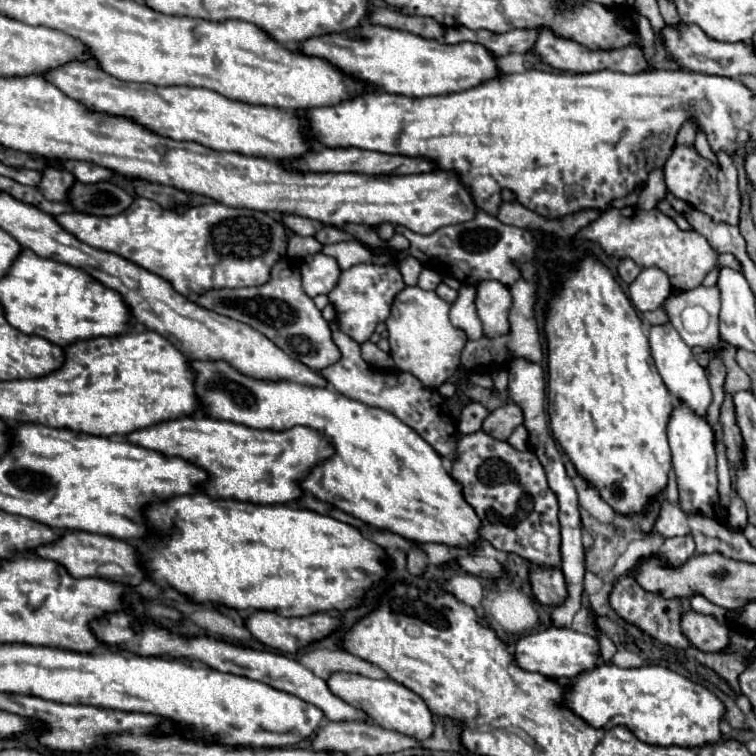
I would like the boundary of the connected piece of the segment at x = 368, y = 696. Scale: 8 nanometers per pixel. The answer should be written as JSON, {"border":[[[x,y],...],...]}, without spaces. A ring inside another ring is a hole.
{"border":[[[337,671],[337,673],[333,673],[329,677],[327,685],[337,697],[347,701],[349,705],[355,705],[357,709],[363,709],[367,713],[367,717],[371,717],[371,721],[375,721],[383,729],[397,731],[397,733],[413,737],[417,741],[429,739],[433,735],[433,731],[435,731],[433,713],[429,711],[427,703],[417,693],[413,693],[411,689],[407,689],[405,685],[401,685],[397,681],[369,679],[369,677],[363,677],[363,675]]]}

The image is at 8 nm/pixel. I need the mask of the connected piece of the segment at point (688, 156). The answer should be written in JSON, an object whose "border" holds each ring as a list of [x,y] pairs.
{"border":[[[675,145],[671,157],[663,165],[663,177],[667,191],[677,199],[687,201],[691,207],[707,213],[715,221],[737,225],[739,223],[739,187],[737,187],[737,169],[733,159],[727,153],[717,153],[721,169],[715,169],[707,159],[703,159],[693,147]]]}

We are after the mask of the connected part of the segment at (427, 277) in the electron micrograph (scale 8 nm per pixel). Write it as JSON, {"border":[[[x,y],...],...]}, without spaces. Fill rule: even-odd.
{"border":[[[423,269],[421,275],[419,275],[419,281],[417,281],[417,285],[419,285],[421,289],[431,289],[431,291],[433,291],[439,283],[441,283],[441,277],[439,277],[433,269]]]}

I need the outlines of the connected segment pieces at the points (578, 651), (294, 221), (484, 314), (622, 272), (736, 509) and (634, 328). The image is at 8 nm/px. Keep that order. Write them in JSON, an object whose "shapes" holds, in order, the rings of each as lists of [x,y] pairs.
{"shapes":[[[[549,627],[541,633],[533,633],[533,635],[525,635],[515,643],[515,663],[525,669],[525,671],[533,671],[533,673],[541,673],[549,679],[561,679],[561,681],[569,681],[573,677],[577,677],[581,671],[593,669],[597,665],[597,655],[599,655],[599,645],[597,639],[585,633],[577,633],[573,629],[559,629],[559,627]]],[[[285,215],[283,223],[297,235],[315,235],[323,227],[323,223],[319,223],[319,221],[311,221],[311,219],[297,217],[297,215]]],[[[481,281],[477,285],[477,313],[483,323],[485,337],[501,337],[509,333],[509,287],[499,281]]],[[[623,259],[623,261],[619,263],[617,271],[619,271],[619,277],[621,277],[627,285],[631,285],[631,283],[635,281],[635,277],[641,273],[641,269],[639,269],[631,259]]],[[[731,479],[731,505],[729,505],[729,521],[727,525],[731,529],[745,529],[747,525],[747,509],[743,505],[743,499],[735,491],[735,483]]],[[[591,255],[585,257],[579,263],[579,267],[573,271],[561,269],[559,265],[553,265],[553,269],[557,269],[563,275],[563,285],[559,287],[559,293],[553,297],[553,301],[549,305],[549,315],[545,321],[545,333],[547,333],[547,341],[549,341],[549,393],[547,393],[547,397],[549,397],[549,419],[551,419],[553,437],[559,441],[561,449],[567,453],[567,457],[575,465],[577,473],[591,487],[595,487],[599,491],[601,499],[605,503],[609,503],[617,513],[621,513],[621,515],[645,513],[651,499],[665,489],[667,479],[669,479],[671,451],[669,451],[669,443],[667,443],[667,423],[671,417],[671,411],[675,409],[675,399],[671,397],[671,393],[667,393],[667,387],[663,385],[663,379],[659,377],[659,373],[655,373],[655,363],[651,361],[649,341],[647,341],[647,335],[643,331],[643,323],[641,323],[635,307],[631,305],[631,301],[627,299],[627,295],[619,287],[619,283],[609,273],[609,269],[605,265],[601,265]]]]}

